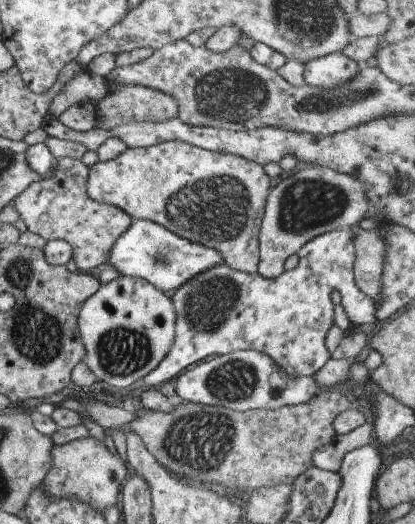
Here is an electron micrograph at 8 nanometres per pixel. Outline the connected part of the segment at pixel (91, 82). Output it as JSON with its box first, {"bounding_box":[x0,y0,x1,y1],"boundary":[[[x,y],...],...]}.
{"bounding_box":[45,66,107,121],"boundary":[[[86,66],[60,89],[45,112],[45,121],[58,118],[68,107],[80,104],[80,101],[100,101],[107,93],[104,78],[92,74]]]}

